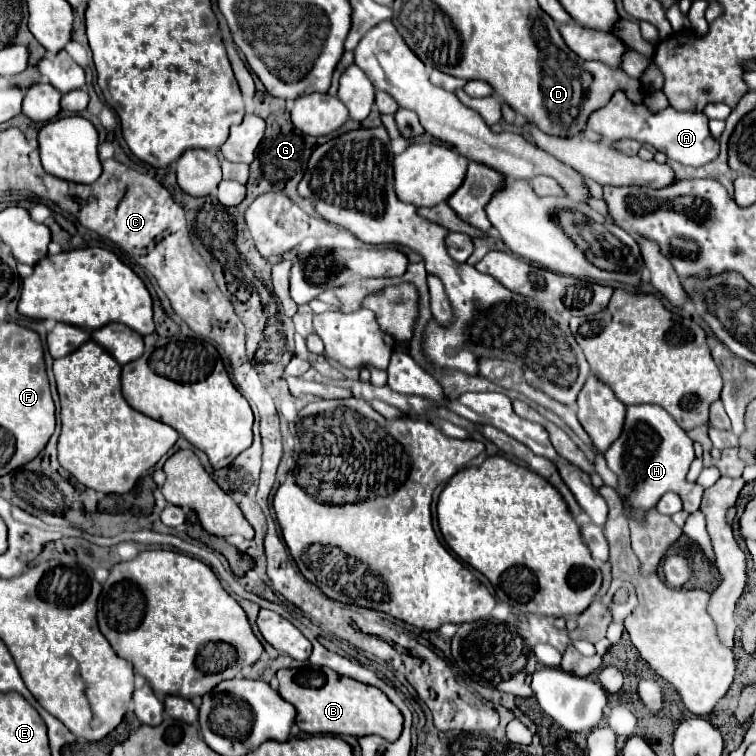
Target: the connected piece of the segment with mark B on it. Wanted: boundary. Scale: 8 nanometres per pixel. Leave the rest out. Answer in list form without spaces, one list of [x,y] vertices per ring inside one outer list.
[[[325,667],[281,669],[277,671],[277,679],[279,679],[279,695],[297,709],[295,723],[305,733],[337,733],[337,735],[355,735],[355,737],[379,735],[387,741],[397,741],[401,735],[401,727],[403,727],[401,711],[393,707],[393,703],[389,703],[389,697],[385,697],[383,691],[379,691],[373,685],[365,685],[351,677],[341,677],[333,669],[325,669]]]

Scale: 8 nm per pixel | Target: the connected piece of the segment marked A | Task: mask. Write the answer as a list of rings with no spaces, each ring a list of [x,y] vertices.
[[[615,91],[611,101],[589,117],[587,127],[609,141],[635,139],[639,143],[649,143],[657,151],[665,153],[669,159],[675,159],[675,161],[679,161],[683,165],[691,165],[691,167],[701,167],[719,155],[719,143],[711,137],[709,127],[707,127],[707,117],[703,113],[673,111],[673,107],[665,107],[659,113],[651,113],[645,107],[645,103],[629,101],[623,91]]]

